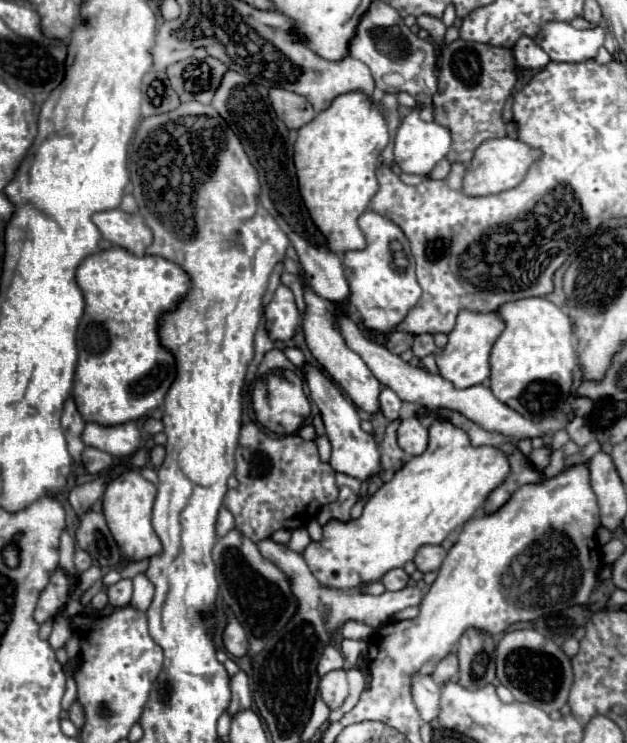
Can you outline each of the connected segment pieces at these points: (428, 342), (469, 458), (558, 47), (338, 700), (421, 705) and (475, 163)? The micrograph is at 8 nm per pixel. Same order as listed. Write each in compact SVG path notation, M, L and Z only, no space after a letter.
M419 335L415 337L415 343L413 343L413 353L423 359L431 353L435 353L435 343L433 343L433 337L431 335Z
M433 421L429 427L427 449L405 463L391 481L383 483L381 489L369 497L359 519L349 521L329 521L323 527L323 539L311 541L303 557L311 573L329 587L359 587L363 583L379 581L387 571L403 567L411 561L421 545L439 545L457 525L471 519L481 507L483 499L503 483L509 475L509 459L495 447L473 447L469 437L447 421Z
M555 21L547 23L535 41L551 61L581 63L597 57L597 51L605 41L605 29L599 25L593 29L575 29L569 23Z
M343 669L331 671L319 681L319 695L325 701L329 709L337 709L345 703L349 695L349 685L347 685L347 675Z
M429 675L413 677L413 701L425 723L429 723L439 715L439 695L441 687Z
M511 137L487 139L477 147L471 163L467 165L467 175L463 179L463 191L467 195L491 195L491 193L513 189L525 179L529 167L539 159L541 159L541 151L519 139L511 139Z

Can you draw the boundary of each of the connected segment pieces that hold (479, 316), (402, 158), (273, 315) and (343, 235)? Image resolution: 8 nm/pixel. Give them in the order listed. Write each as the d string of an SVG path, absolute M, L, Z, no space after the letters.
M459 311L457 323L453 331L449 333L449 343L441 353L437 353L437 367L439 375L447 381L451 381L455 387L471 387L477 383L483 383L489 377L489 353L495 343L495 339L505 329L503 319L497 311L493 313L475 313L475 311Z
M415 107L401 123L395 135L395 163L403 173L427 175L451 147L449 129L433 123L425 123Z
M279 285L271 303L265 309L267 333L273 341L289 341L299 327L299 311L295 305L293 291L285 285Z
M363 91L337 95L327 111L317 113L311 123L299 129L293 157L299 191L311 219L329 241L331 251L345 253L365 247L357 219L369 209L369 201L379 189L375 171L387 141L389 129L383 103Z

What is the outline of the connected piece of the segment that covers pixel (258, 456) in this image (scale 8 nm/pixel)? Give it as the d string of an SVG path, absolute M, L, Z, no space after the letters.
M255 423L243 425L235 465L239 487L227 491L223 507L233 513L237 529L255 543L271 537L277 529L307 527L319 509L333 503L339 495L333 467L319 459L315 441L305 441L299 435L275 439L265 435Z

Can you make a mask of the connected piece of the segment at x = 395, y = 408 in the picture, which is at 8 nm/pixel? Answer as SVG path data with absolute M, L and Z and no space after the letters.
M385 387L379 395L379 407L381 407L381 413L385 419L389 421L395 421L399 419L399 409L401 409L401 399L397 397L395 391L391 391L389 387Z

